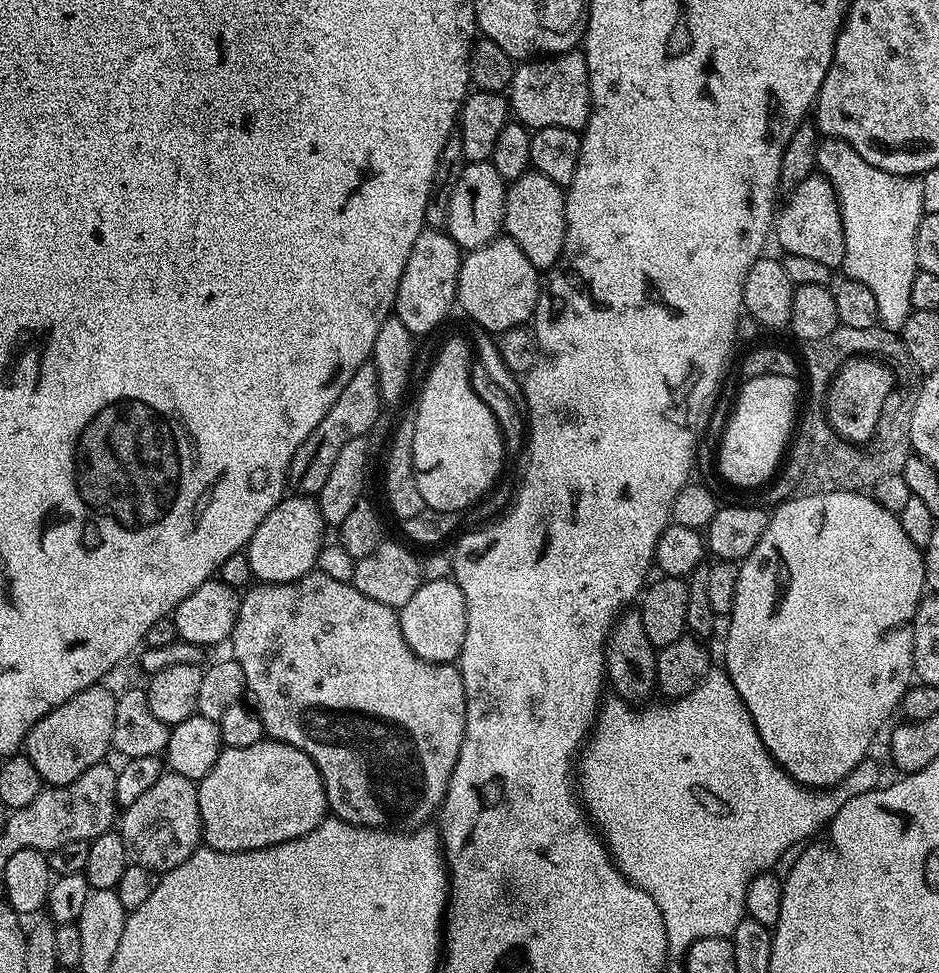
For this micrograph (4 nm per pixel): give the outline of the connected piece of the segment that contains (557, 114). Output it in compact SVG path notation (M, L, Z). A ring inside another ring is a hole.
M583 51L562 52L517 63L510 85L510 112L529 130L546 126L583 130L592 113L588 67Z

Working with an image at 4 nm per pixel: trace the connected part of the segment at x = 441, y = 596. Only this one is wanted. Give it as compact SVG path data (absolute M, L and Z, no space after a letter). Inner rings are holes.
M455 579L424 580L414 598L410 598L410 602L406 602L406 606L399 609L398 615L402 634L419 660L426 660L429 664L447 664L459 657L462 642L466 638L468 619L466 598L456 585Z

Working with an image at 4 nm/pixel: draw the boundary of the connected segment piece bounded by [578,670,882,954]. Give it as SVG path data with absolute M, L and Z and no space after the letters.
M709 671L708 675L697 684L690 694L673 699L671 702L660 702L664 704L656 704L653 708L646 709L642 714L636 712L638 710L633 710L619 698L605 699L598 712L598 723L593 727L590 739L587 741L586 751L579 757L579 760L581 759L580 764L578 760L579 799L582 801L587 815L602 829L603 839L610 849L610 855L616 867L636 887L643 890L646 894L650 894L650 898L654 898L654 902L662 914L662 922L664 923L666 938L668 939L668 951L672 954L687 952L688 947L702 938L731 937L732 931L738 926L738 922L745 919L745 890L752 881L752 877L757 876L759 872L769 871L773 867L772 863L779 856L786 855L795 844L801 843L800 845L803 845L805 842L811 841L821 829L835 818L841 806L846 802L850 802L850 798L854 798L858 794L873 792L875 788L881 787L882 784L882 779L880 780L880 764L875 758L863 760L844 779L843 784L831 790L821 791L819 794L805 788L803 784L796 783L766 750L766 746L762 742L762 738L758 734L758 730L742 702L738 690L734 690L732 680L728 677L727 671L719 671Z

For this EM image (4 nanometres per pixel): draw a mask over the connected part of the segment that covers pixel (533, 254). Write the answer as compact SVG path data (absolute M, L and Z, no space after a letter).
M529 170L526 174L522 174L522 178L513 180L507 185L504 194L503 231L506 233L507 239L513 240L522 250L522 254L526 254L526 258L530 258L530 266L534 266L537 273L544 274L555 268L560 257L564 255L564 239L566 238L565 195L565 189L561 185L550 182L550 178L546 178L534 170Z

